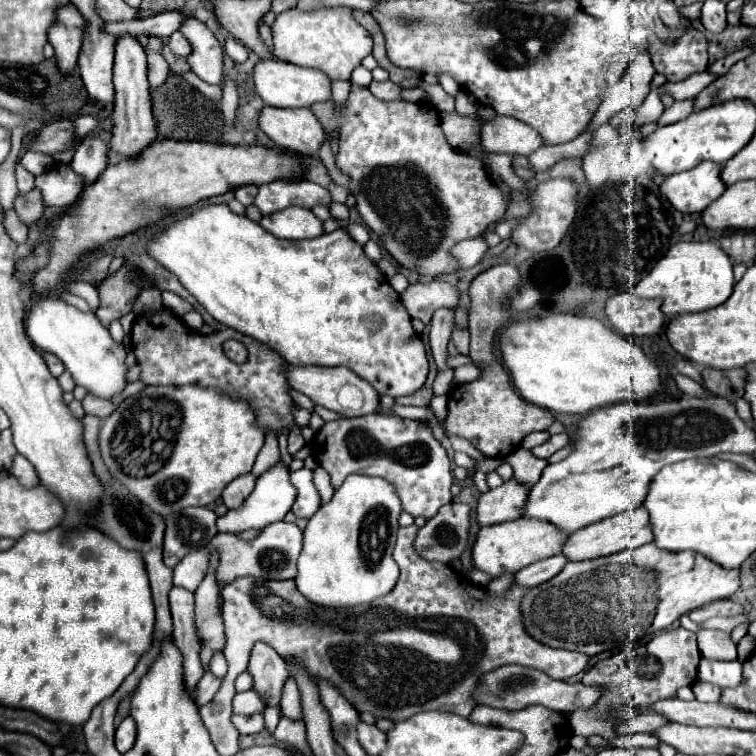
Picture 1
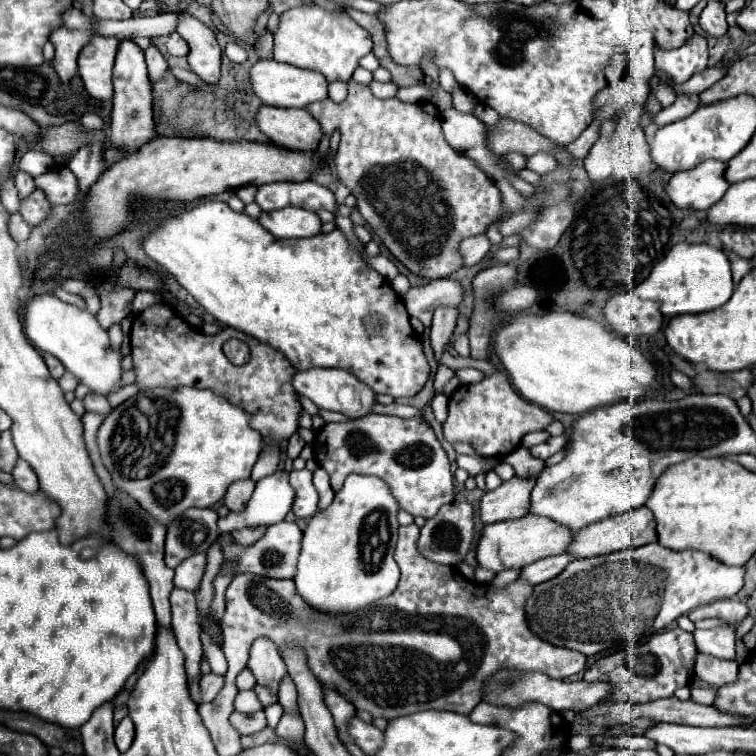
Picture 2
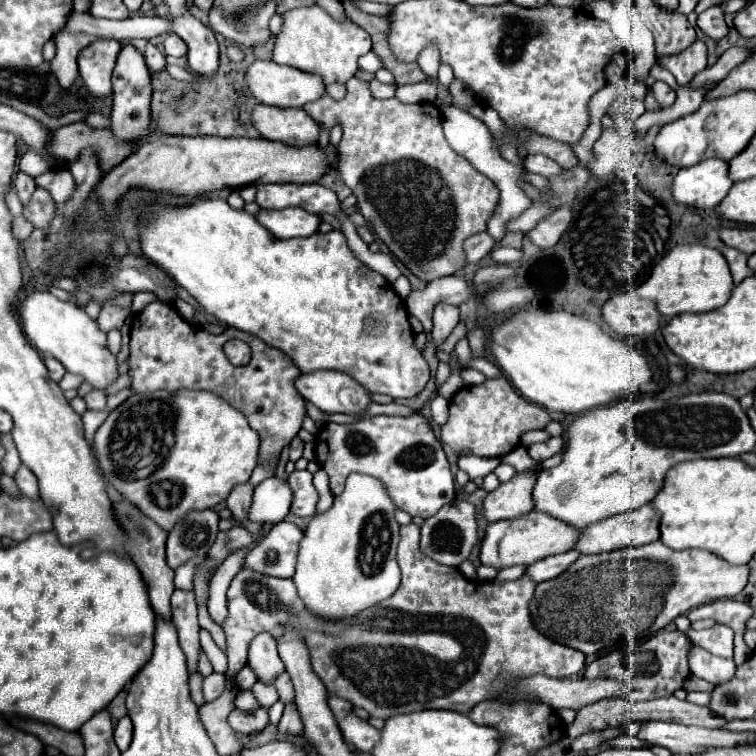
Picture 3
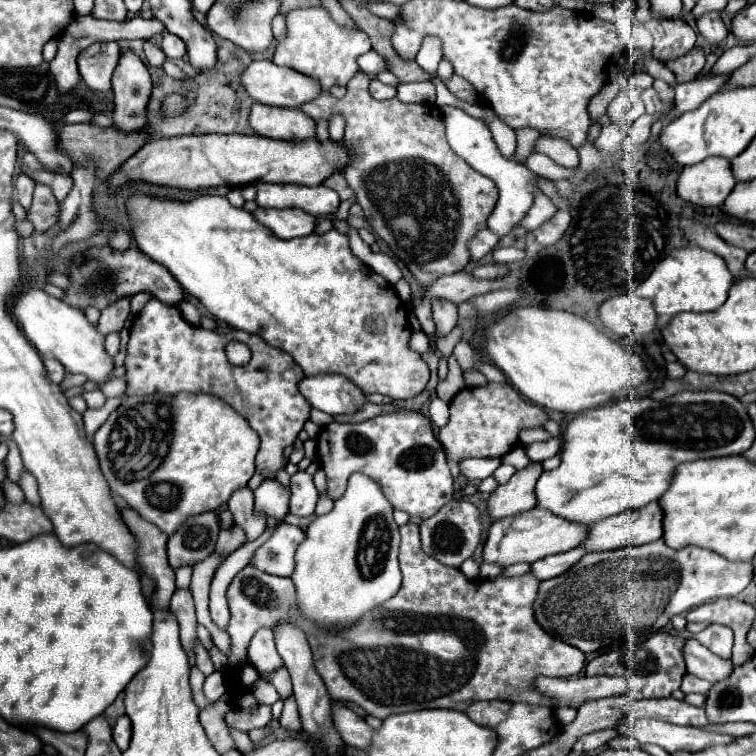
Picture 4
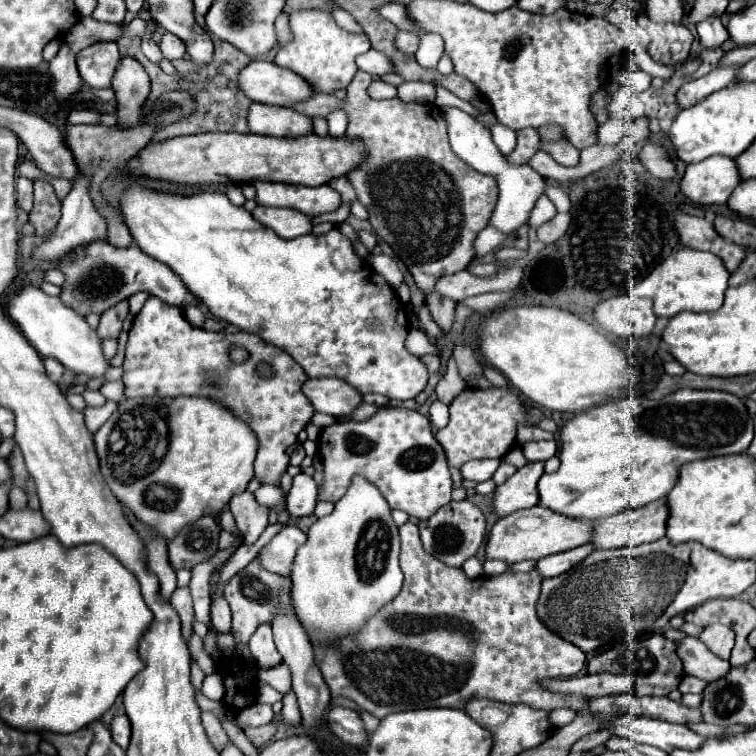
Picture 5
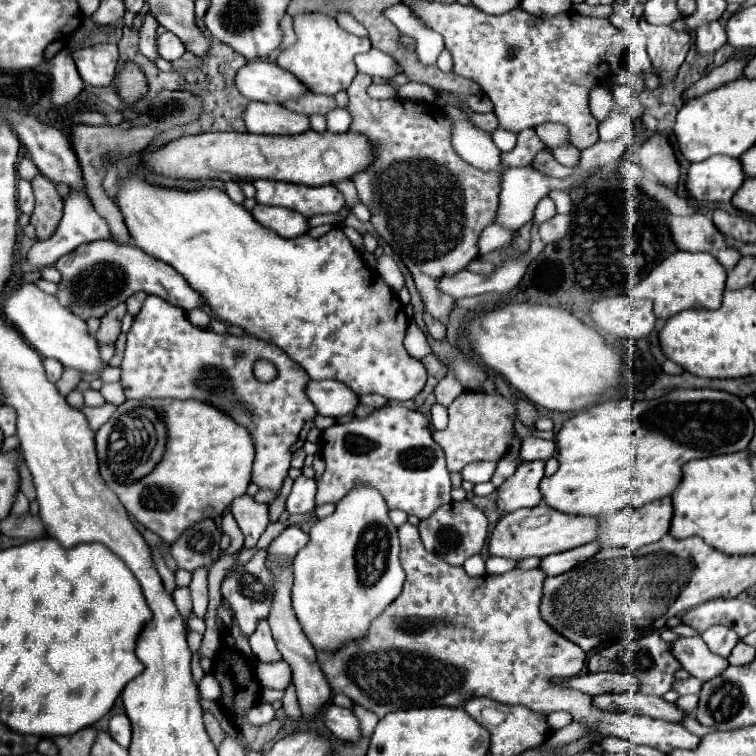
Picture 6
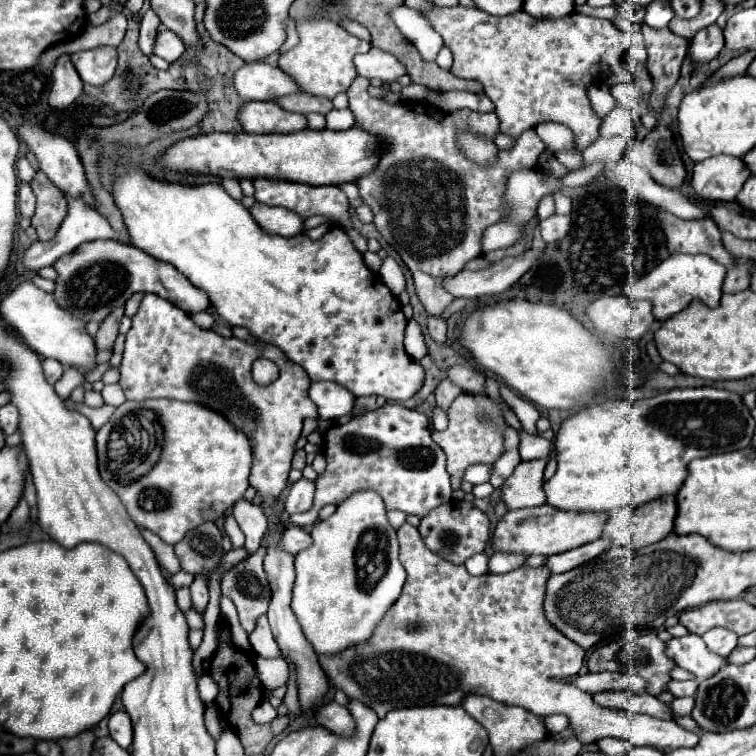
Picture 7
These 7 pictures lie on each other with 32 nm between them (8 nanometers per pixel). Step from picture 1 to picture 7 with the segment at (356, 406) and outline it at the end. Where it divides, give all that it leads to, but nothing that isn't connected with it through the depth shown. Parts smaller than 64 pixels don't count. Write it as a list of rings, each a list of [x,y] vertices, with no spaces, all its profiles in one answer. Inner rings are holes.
[[[312,382],[308,388],[308,396],[318,406],[318,416],[330,420],[350,414],[356,404],[352,392],[336,382]]]

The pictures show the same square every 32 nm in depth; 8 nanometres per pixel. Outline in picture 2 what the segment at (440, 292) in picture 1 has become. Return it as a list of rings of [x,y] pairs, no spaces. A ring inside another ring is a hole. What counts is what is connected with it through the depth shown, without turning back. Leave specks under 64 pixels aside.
[[[430,280],[422,286],[412,286],[402,302],[410,316],[418,318],[426,328],[430,326],[432,314],[438,306],[458,307],[464,298],[464,290],[456,280]]]

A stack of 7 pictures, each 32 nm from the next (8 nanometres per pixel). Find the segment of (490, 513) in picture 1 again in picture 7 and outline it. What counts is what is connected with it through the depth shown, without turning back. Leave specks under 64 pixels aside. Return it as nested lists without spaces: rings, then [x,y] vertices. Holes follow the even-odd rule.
[[[530,460],[520,462],[512,476],[502,484],[500,498],[508,510],[532,508],[544,504],[542,492],[542,476],[544,476],[546,460]]]

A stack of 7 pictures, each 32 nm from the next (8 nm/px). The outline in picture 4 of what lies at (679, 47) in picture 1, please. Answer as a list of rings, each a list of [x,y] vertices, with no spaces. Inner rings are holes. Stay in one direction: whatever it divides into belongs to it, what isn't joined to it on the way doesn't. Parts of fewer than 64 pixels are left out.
[[[694,46],[690,52],[686,52],[686,56],[680,56],[680,60],[668,60],[666,68],[670,68],[676,76],[676,80],[680,84],[694,80],[706,64],[706,56],[704,56],[704,48],[702,46]]]

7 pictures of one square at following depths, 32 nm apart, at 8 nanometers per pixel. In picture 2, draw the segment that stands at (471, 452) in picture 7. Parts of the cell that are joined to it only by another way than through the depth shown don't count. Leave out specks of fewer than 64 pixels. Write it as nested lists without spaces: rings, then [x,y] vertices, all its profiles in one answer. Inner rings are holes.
[[[494,368],[494,372],[486,374],[480,382],[462,384],[450,394],[444,438],[448,442],[468,442],[484,458],[502,458],[514,452],[528,432],[546,430],[552,420],[554,418],[550,416],[550,412],[526,402],[520,394],[516,394],[508,376],[500,368]]]

